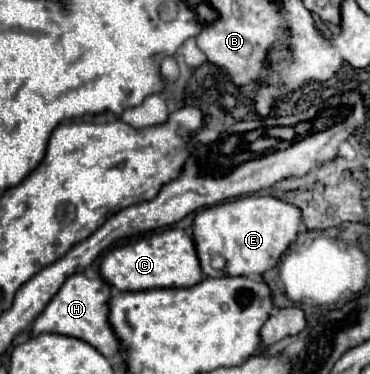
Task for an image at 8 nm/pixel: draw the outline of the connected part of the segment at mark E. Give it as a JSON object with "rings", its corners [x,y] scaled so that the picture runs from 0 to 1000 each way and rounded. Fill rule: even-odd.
{"rings":[[[657,524],[538,561],[522,583],[522,647],[543,722],[559,738],[705,738],[716,722],[738,717],[781,652],[797,647],[808,599],[814,561],[738,524]],[[586,679],[614,695],[603,727],[570,717],[570,690]]]}

